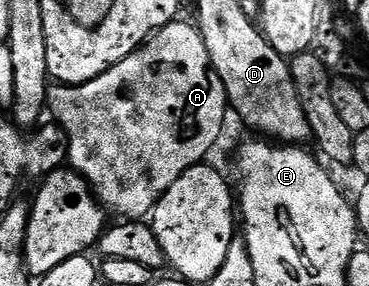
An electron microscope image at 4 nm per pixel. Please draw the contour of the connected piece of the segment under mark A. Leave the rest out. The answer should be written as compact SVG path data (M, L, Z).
M175 22L165 24L163 28L158 29L142 47L132 54L128 54L128 58L124 58L104 74L100 74L83 84L73 86L55 83L50 89L48 108L52 116L54 112L55 117L53 116L53 119L65 130L70 143L69 167L87 180L90 187L94 189L94 194L98 197L98 203L102 205L103 209L109 210L111 213L113 213L112 211L119 212L122 215L119 217L126 220L137 220L149 217L153 213L154 207L158 205L158 199L168 190L168 186L172 186L172 182L176 182L176 178L180 178L180 174L184 174L192 166L203 163L207 159L206 155L217 146L218 139L222 136L222 127L226 124L228 101L224 82L218 71L210 65L208 46L204 46L202 33L198 31L193 23L181 24L181 22Z

